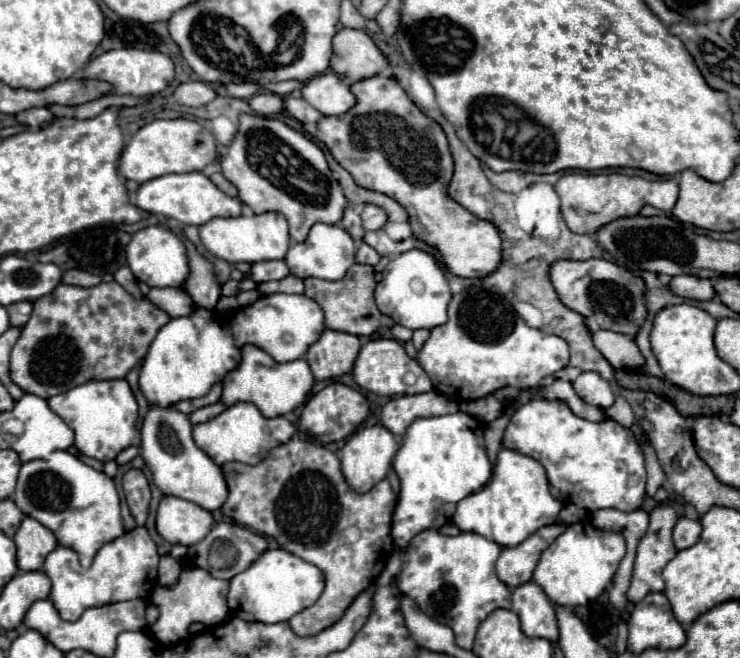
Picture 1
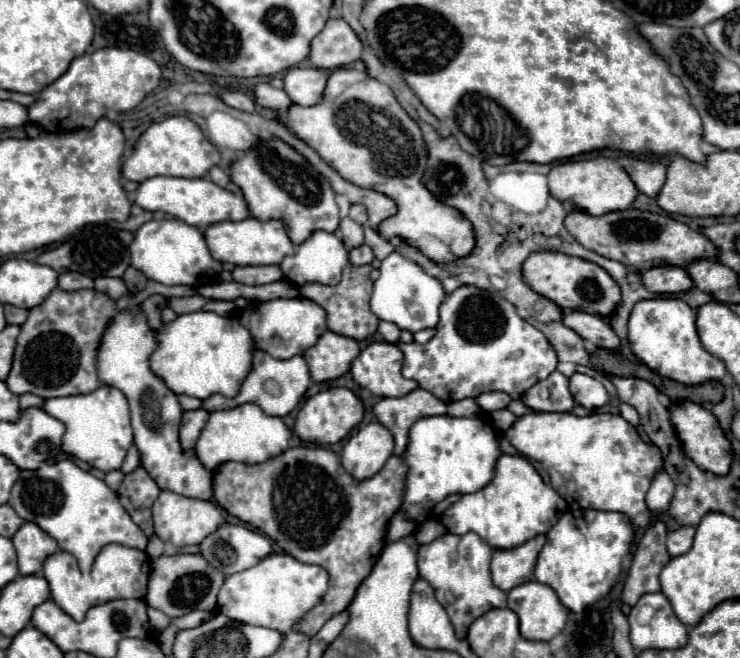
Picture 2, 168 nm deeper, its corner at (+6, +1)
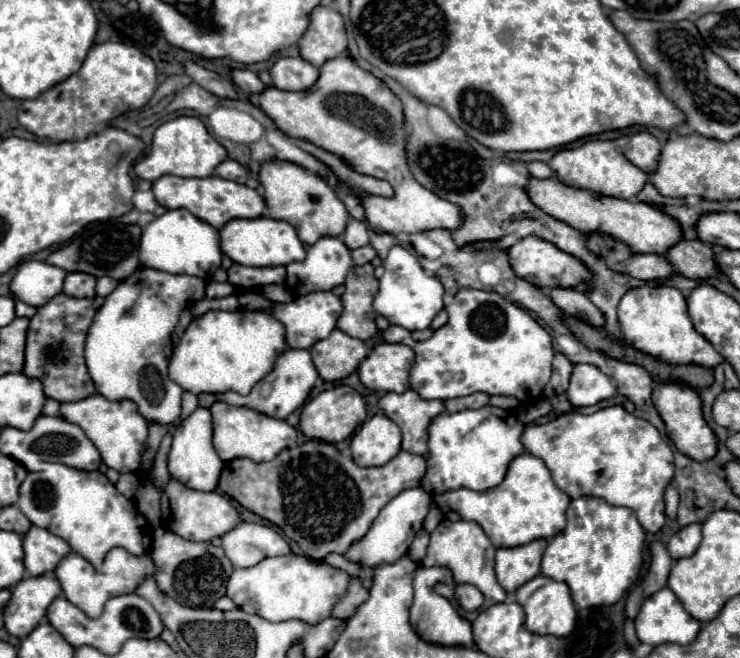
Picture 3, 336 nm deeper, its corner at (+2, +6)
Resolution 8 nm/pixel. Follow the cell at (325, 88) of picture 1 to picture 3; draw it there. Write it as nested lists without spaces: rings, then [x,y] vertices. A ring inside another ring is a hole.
[[[277,58],[269,68],[273,86],[279,90],[307,90],[317,82],[319,70],[303,58]]]

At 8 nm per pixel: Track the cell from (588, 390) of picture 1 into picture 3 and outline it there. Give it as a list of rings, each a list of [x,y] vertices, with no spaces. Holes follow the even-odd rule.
[[[575,364],[565,394],[573,406],[593,406],[601,400],[613,398],[615,386],[599,368],[591,364]]]

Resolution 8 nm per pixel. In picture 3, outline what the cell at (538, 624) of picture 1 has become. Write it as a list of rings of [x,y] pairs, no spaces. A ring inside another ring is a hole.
[[[539,574],[527,584],[523,584],[515,592],[515,600],[523,606],[527,618],[525,618],[525,628],[531,630],[533,634],[551,634],[551,636],[569,636],[571,630],[575,628],[577,620],[577,610],[569,594],[569,586],[565,582],[549,580],[547,576]]]

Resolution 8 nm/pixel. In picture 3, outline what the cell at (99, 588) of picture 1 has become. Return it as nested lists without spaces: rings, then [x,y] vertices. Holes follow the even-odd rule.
[[[113,548],[107,558],[105,558],[105,568],[107,572],[97,572],[85,558],[81,558],[79,554],[69,554],[65,556],[65,560],[61,560],[61,564],[57,566],[55,570],[55,576],[57,580],[61,582],[61,588],[67,596],[67,600],[71,604],[75,604],[77,608],[81,608],[87,616],[91,618],[97,618],[101,612],[103,612],[103,606],[109,598],[113,596],[121,596],[121,594],[129,594],[137,588],[137,584],[153,574],[155,566],[153,566],[153,560],[145,554],[145,556],[133,556],[129,554],[127,550],[123,548]]]

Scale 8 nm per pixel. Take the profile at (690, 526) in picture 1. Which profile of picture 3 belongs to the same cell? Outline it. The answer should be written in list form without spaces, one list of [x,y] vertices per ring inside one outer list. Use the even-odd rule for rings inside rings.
[[[695,522],[695,524],[681,528],[675,536],[671,536],[667,548],[669,548],[669,554],[673,556],[673,560],[679,560],[679,558],[693,556],[699,542],[701,542],[701,524]]]

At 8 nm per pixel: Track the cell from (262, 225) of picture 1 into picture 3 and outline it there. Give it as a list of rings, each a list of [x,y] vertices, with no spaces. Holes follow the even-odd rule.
[[[253,218],[253,220],[231,220],[221,228],[221,250],[233,262],[245,266],[287,266],[293,260],[305,258],[305,246],[297,238],[291,224],[273,218]]]

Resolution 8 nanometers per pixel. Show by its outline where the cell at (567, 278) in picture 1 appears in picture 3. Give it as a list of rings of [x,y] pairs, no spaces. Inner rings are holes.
[[[525,236],[525,238],[521,238],[517,244],[513,244],[511,248],[507,248],[507,256],[509,256],[513,272],[519,278],[531,282],[533,286],[537,286],[541,290],[555,288],[555,286],[573,288],[577,282],[589,284],[589,280],[591,280],[591,272],[589,272],[589,268],[583,262],[579,262],[571,254],[561,252],[555,244],[549,244],[549,242],[545,242],[545,240],[537,238],[537,236]]]

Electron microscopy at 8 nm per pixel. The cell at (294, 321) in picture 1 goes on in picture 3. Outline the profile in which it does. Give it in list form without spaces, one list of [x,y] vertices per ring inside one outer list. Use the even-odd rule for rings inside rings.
[[[311,292],[287,304],[275,304],[269,312],[285,324],[287,344],[291,348],[311,348],[317,340],[323,340],[335,328],[341,314],[341,298],[335,292]]]

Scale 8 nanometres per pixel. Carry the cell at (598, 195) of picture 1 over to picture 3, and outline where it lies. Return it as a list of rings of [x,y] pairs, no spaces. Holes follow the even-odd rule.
[[[589,140],[579,148],[563,148],[551,158],[549,166],[557,172],[559,180],[563,180],[569,186],[625,200],[633,200],[649,178],[647,172],[641,172],[641,168],[637,168],[637,164],[633,164],[633,160],[629,160],[629,156],[625,156],[625,152],[617,148],[617,140],[615,144],[613,140]]]

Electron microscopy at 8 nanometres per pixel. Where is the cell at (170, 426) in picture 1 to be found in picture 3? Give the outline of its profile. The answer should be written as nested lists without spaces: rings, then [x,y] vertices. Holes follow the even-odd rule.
[[[137,268],[133,276],[121,280],[97,310],[85,340],[85,362],[97,392],[107,400],[133,400],[149,422],[175,422],[181,414],[183,388],[167,374],[173,354],[171,334],[183,308],[201,298],[205,280],[197,276]]]

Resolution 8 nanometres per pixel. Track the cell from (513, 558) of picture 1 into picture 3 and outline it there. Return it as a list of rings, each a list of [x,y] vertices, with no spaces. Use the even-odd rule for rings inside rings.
[[[533,540],[517,548],[497,548],[495,574],[507,594],[513,594],[521,584],[533,580],[541,568],[541,556],[547,540]]]

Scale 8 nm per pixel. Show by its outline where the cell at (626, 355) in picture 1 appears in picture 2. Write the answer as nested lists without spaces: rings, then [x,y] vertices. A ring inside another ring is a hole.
[[[573,311],[563,315],[563,323],[569,329],[573,329],[579,337],[591,341],[599,349],[607,349],[607,351],[619,349],[619,337],[613,333],[611,325],[603,317],[589,315],[583,311]]]

